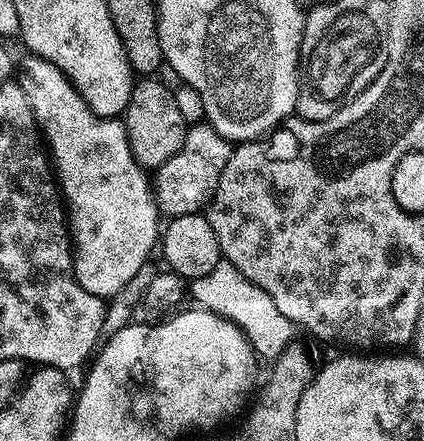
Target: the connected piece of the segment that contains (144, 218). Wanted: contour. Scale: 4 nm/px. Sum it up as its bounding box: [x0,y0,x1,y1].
[18,53,158,300]

